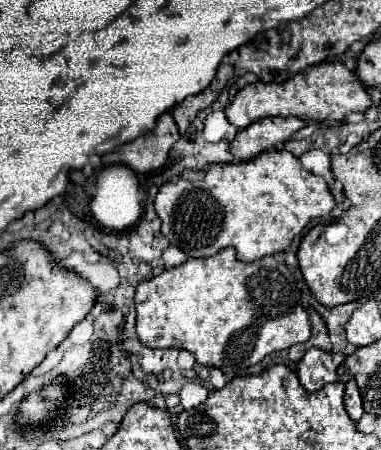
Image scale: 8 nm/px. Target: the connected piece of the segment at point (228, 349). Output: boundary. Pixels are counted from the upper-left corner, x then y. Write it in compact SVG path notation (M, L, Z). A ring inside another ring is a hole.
M227 247L211 257L187 259L183 265L165 269L163 273L139 283L135 293L137 335L147 347L185 349L195 355L199 365L217 367L227 375L237 375L241 369L259 363L265 355L309 339L311 325L301 297L303 281L293 273L291 285L291 271L285 263L277 261L275 257L263 257L255 263L243 263L235 257L235 251Z

